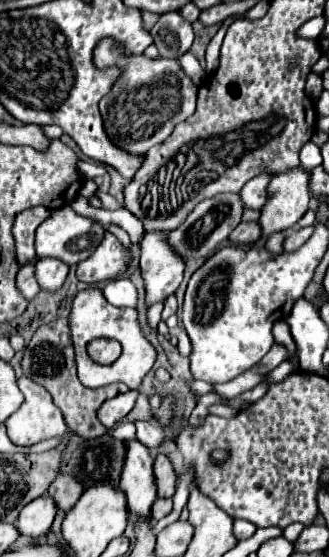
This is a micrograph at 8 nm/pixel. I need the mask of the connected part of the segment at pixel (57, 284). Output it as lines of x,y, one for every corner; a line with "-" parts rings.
46,257
36,263
36,279
42,289
48,289
48,291
60,289
66,275
68,275
68,265
64,265
64,261
60,259

